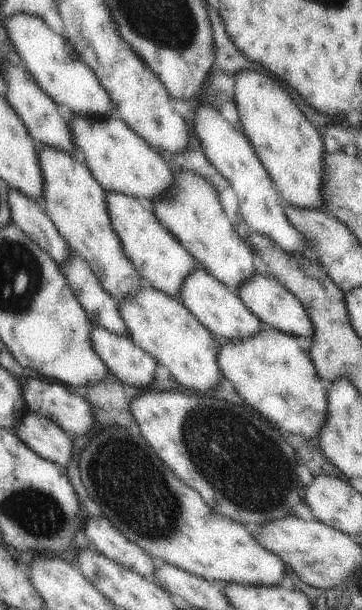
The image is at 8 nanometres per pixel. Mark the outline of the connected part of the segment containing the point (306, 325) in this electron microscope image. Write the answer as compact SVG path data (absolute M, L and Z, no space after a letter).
M256 274L251 279L245 279L236 290L243 300L243 303L255 314L262 322L269 324L277 331L290 336L303 336L313 340L315 336L315 326L299 302L296 296L288 292L280 283L271 280L269 277Z

